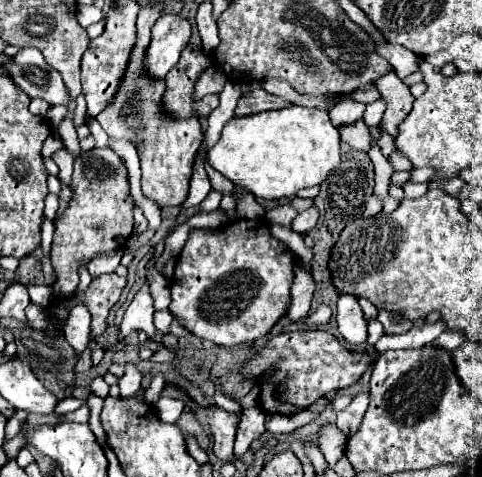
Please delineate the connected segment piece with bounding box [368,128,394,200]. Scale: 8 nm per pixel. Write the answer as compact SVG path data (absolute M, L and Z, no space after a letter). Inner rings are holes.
M370 128L370 134L372 134L372 150L368 152L368 156L370 156L370 160L374 164L374 172L376 172L376 188L374 188L374 194L384 200L388 196L390 176L394 174L394 168L388 162L388 158L382 156L382 152L380 152L380 148L376 144L376 138L380 134L380 128Z

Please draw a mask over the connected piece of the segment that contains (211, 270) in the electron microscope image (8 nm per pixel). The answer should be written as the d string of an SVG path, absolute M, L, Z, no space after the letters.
M234 220L216 230L192 230L170 282L172 316L194 336L218 346L254 342L288 312L294 252L270 236L266 220Z

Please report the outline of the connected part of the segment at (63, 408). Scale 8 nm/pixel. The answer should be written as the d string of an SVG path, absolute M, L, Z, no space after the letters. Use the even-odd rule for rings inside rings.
M65 398L64 400L61 400L56 409L55 412L57 414L66 414L68 412L74 411L78 409L80 406L85 404L85 401L77 399L77 398Z

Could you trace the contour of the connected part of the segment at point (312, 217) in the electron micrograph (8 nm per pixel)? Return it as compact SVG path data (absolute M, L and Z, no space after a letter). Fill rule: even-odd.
M310 208L306 212L300 212L294 220L292 220L292 230L302 234L302 232L308 232L318 220L318 210L316 208Z

